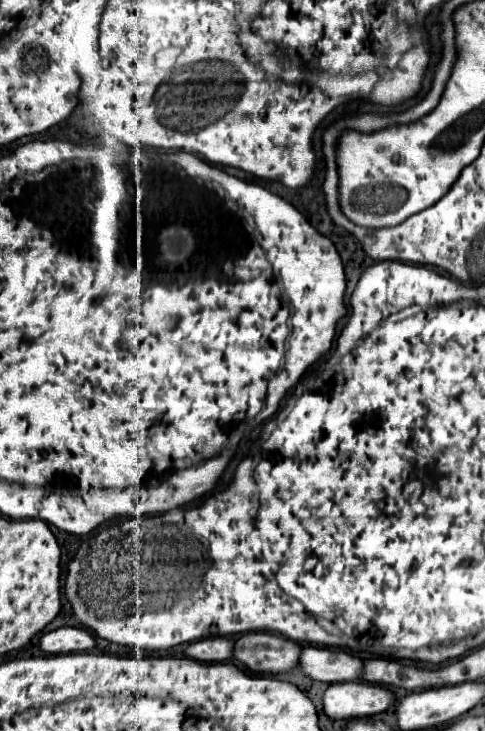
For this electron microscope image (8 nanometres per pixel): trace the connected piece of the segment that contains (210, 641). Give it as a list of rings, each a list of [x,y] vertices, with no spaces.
[[[208,637],[208,639],[200,639],[192,645],[188,645],[186,655],[192,659],[198,659],[198,661],[206,661],[206,663],[228,661],[228,659],[232,659],[232,645],[234,645],[234,639]]]

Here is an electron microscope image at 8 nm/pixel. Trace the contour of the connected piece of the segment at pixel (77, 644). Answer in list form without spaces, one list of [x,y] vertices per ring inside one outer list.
[[[60,627],[56,631],[44,633],[40,639],[40,649],[52,655],[90,651],[94,645],[96,645],[94,635],[82,627]]]

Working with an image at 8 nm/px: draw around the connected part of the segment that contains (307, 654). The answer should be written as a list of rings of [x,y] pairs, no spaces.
[[[304,647],[300,657],[300,669],[314,681],[340,683],[356,681],[364,667],[364,659],[346,651]]]

